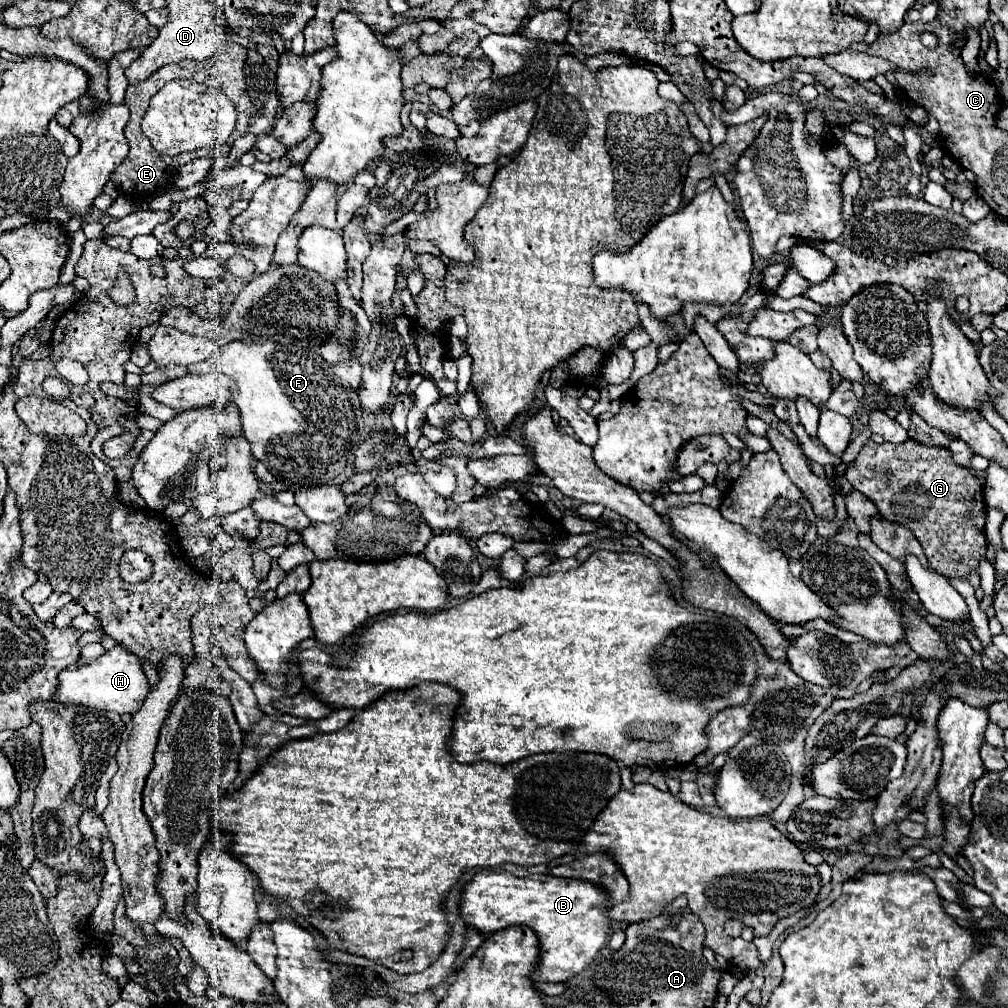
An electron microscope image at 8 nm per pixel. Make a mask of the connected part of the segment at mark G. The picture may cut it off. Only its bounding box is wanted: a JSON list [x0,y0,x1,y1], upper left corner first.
[846,440,986,580]

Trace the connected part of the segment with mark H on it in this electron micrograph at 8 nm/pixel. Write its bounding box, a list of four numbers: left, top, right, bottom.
[52,646,148,714]

